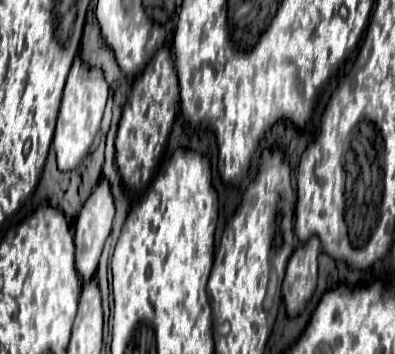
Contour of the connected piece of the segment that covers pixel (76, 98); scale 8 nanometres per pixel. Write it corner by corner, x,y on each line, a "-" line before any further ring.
76,56
72,62
72,68
68,72
68,78
66,78
62,106
60,106
60,114
58,114
56,132
54,132
54,150
56,150
60,170
76,168
88,154
88,148
92,146
92,140
100,128
106,98
108,98
108,84
106,84
104,72
100,68
84,64
82,58

